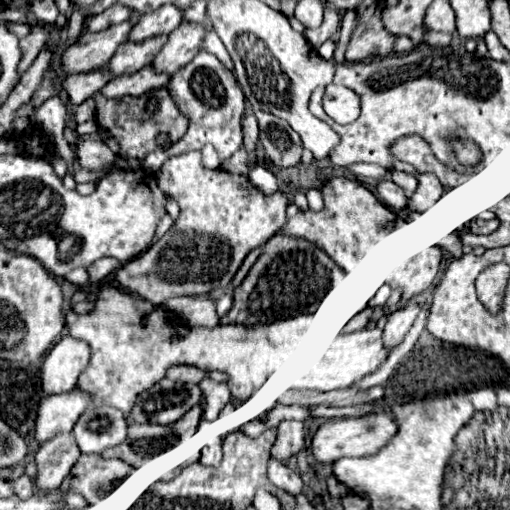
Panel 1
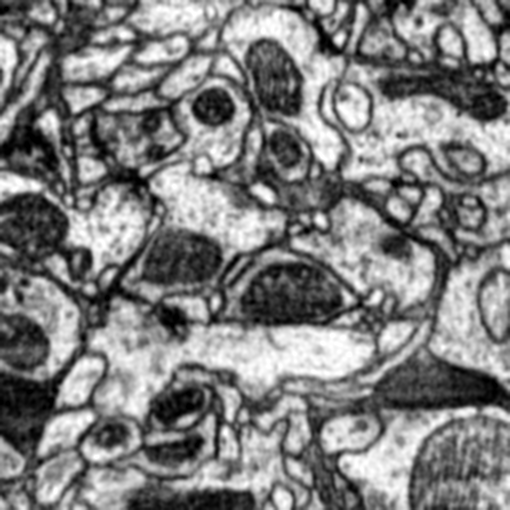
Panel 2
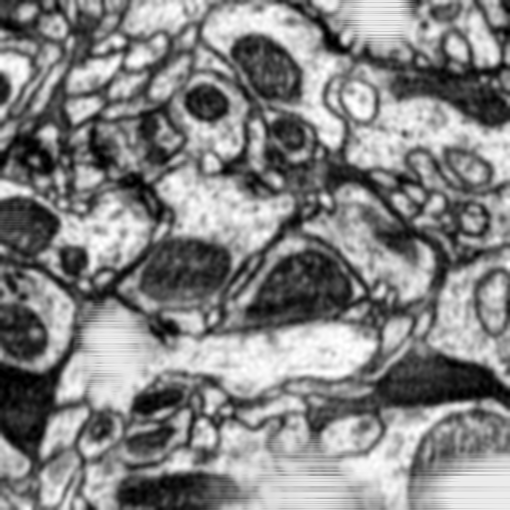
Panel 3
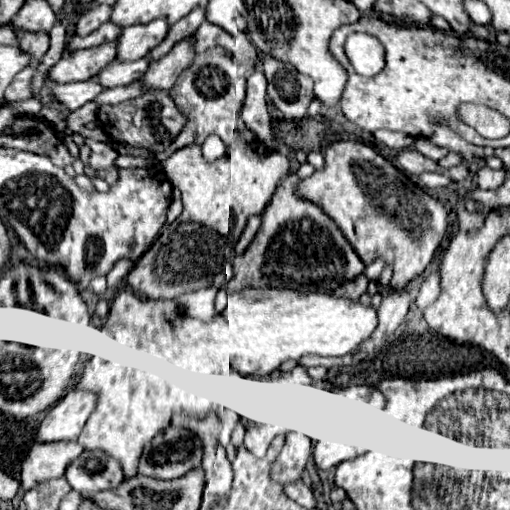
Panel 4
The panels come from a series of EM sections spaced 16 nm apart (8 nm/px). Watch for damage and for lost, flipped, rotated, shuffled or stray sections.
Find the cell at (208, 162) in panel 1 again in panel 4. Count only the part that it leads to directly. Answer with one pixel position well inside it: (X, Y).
(213, 147)

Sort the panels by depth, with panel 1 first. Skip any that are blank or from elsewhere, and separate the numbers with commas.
1, 2, 3, 4

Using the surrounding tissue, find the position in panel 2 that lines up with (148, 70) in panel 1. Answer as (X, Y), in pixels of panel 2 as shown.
(153, 92)

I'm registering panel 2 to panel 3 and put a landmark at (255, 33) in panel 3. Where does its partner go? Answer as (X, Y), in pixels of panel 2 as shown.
(265, 38)

